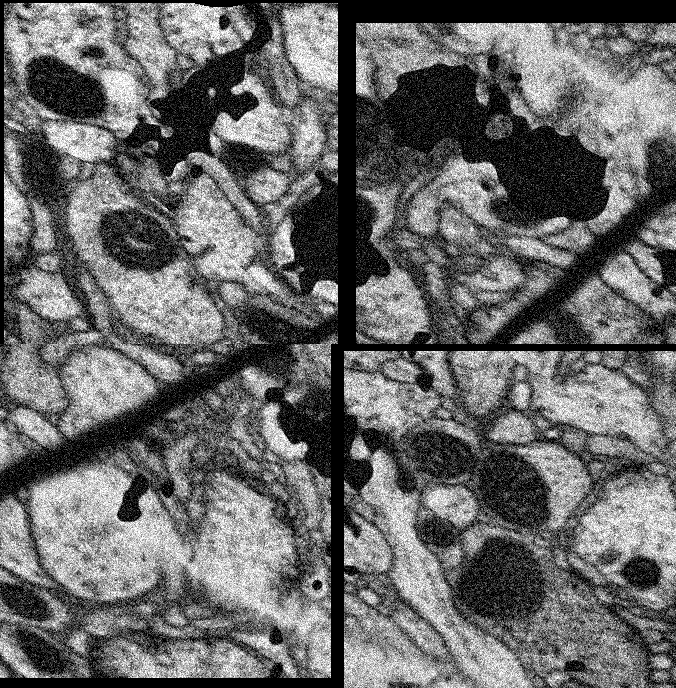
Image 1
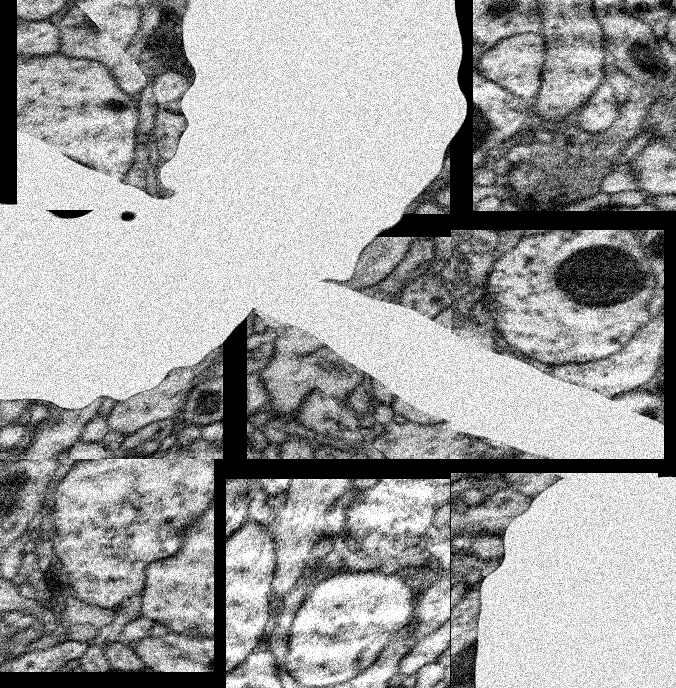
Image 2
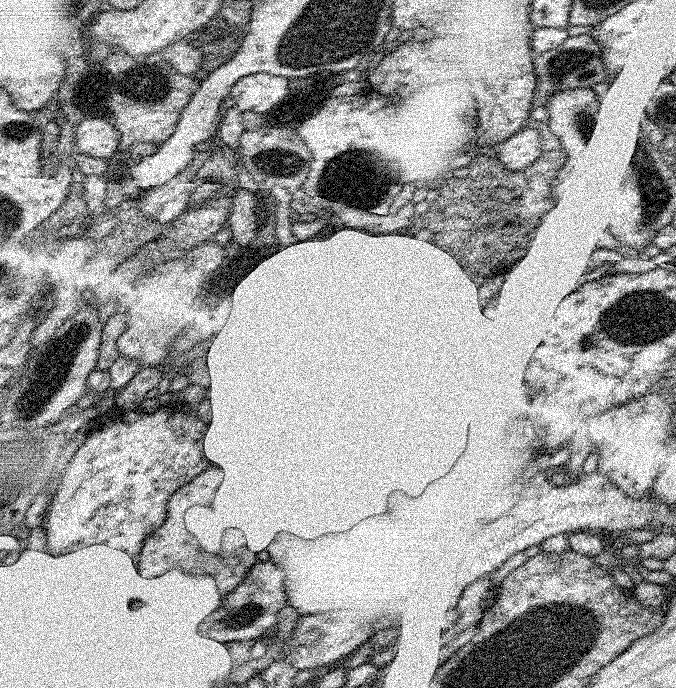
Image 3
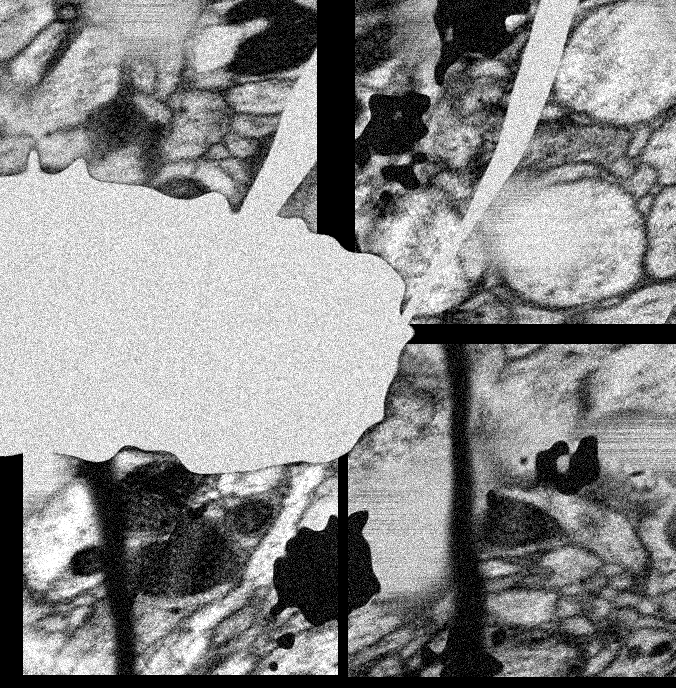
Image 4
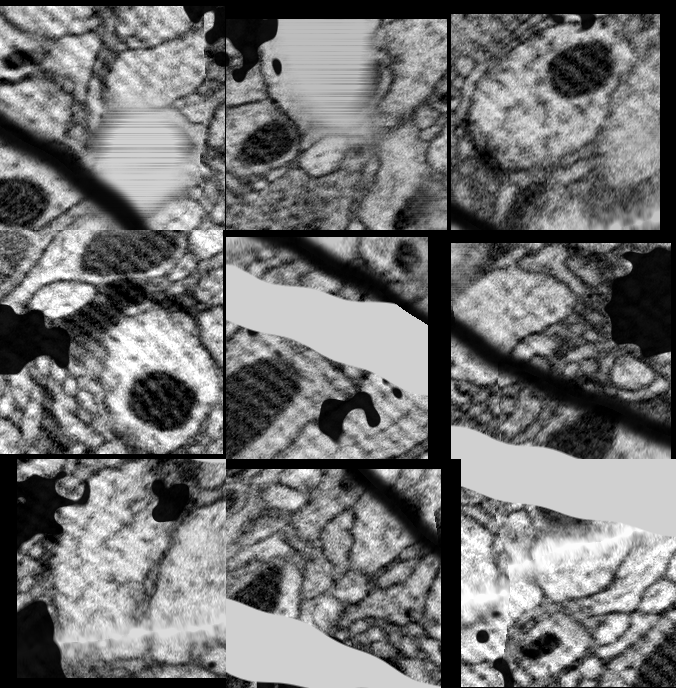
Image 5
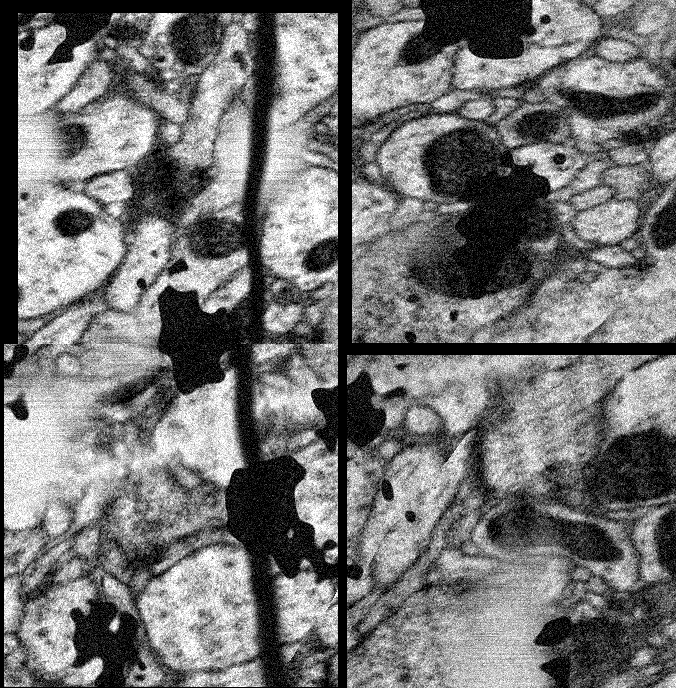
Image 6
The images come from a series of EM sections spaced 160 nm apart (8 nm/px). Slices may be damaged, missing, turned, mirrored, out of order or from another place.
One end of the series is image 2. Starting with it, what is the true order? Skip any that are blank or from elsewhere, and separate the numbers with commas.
2, 3, 5, 1, 4, 6

